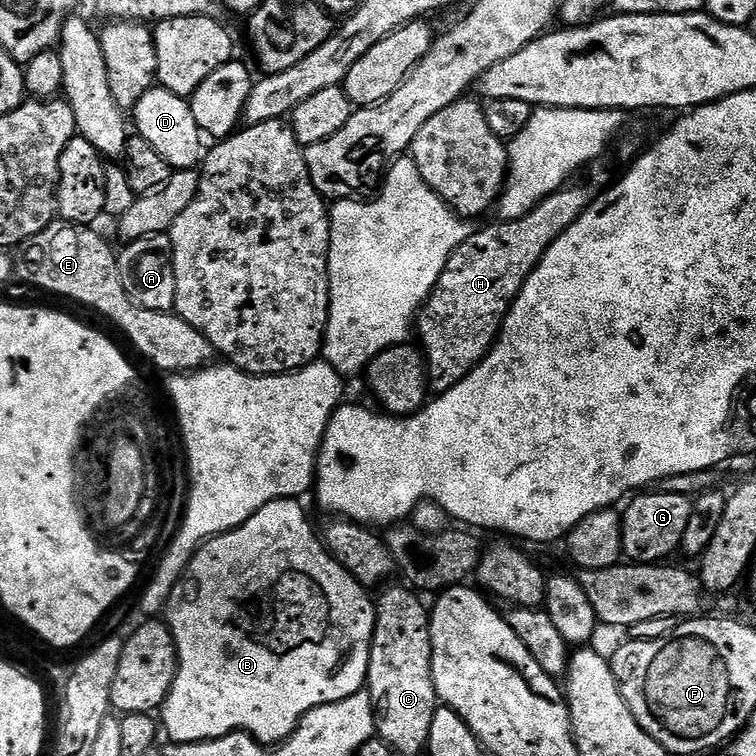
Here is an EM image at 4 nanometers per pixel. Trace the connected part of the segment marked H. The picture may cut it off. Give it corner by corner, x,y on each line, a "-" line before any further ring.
565,186
548,195
541,204
536,205
520,220
504,220
499,222
500,224
492,224
489,228
482,229
481,232
473,231
466,238
466,242
462,242
458,250
454,250
454,254
446,262
438,282
418,313
418,336
420,332
418,344
426,361
433,393
439,394
450,390
478,367
480,361
488,355
492,345
496,343
500,327
504,325
506,314
511,310
512,303
522,290
526,278
530,278
530,274
538,266
538,262
550,245
586,211
590,195
588,196
584,188
572,187

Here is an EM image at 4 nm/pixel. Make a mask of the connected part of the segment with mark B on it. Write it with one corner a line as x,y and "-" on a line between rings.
293,498
290,500
275,500
270,502
266,506
262,506
262,510
258,510
254,515
247,520
242,526
238,526
234,530
229,532
223,532
221,536
214,536
211,540
200,545
196,549
192,561
188,563
188,569
181,576
180,581
172,587
172,593
168,595
168,603
166,605
166,613
168,612
168,617
166,617
166,623
170,631
172,631
172,637
176,643
176,657
180,659
180,664
176,668
176,677
172,683
172,689
168,691
168,696
164,699
162,705
162,713
164,712
164,724
162,720
162,728
168,731
168,740
173,744
198,744
201,740
216,740
220,736
228,736
231,732
246,732
249,736
258,741
259,744
265,746
275,746
287,740
288,736
298,725
300,725
300,719
304,717
310,710
314,710
318,706
323,704
336,704
339,700
345,700
350,698
355,692
361,691
365,687
366,681
368,679
368,663
370,662
370,650
372,649
372,635
376,629
376,604
370,597
369,589
365,588
364,585
359,584
357,580
351,576
350,573
346,571
334,559
332,553
328,551
327,547
322,543
321,537
312,529
312,524
308,521
308,516
304,513
304,508
300,505
301,501
299,499

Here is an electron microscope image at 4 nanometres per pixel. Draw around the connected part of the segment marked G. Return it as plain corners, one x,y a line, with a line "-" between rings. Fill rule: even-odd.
655,490
633,495
627,501
628,509
623,509
620,522
622,530
620,546
623,555
629,561
638,564
658,564
667,561
671,557
668,555
680,548
682,534
686,534
686,522
690,522
692,502
691,496
666,494

